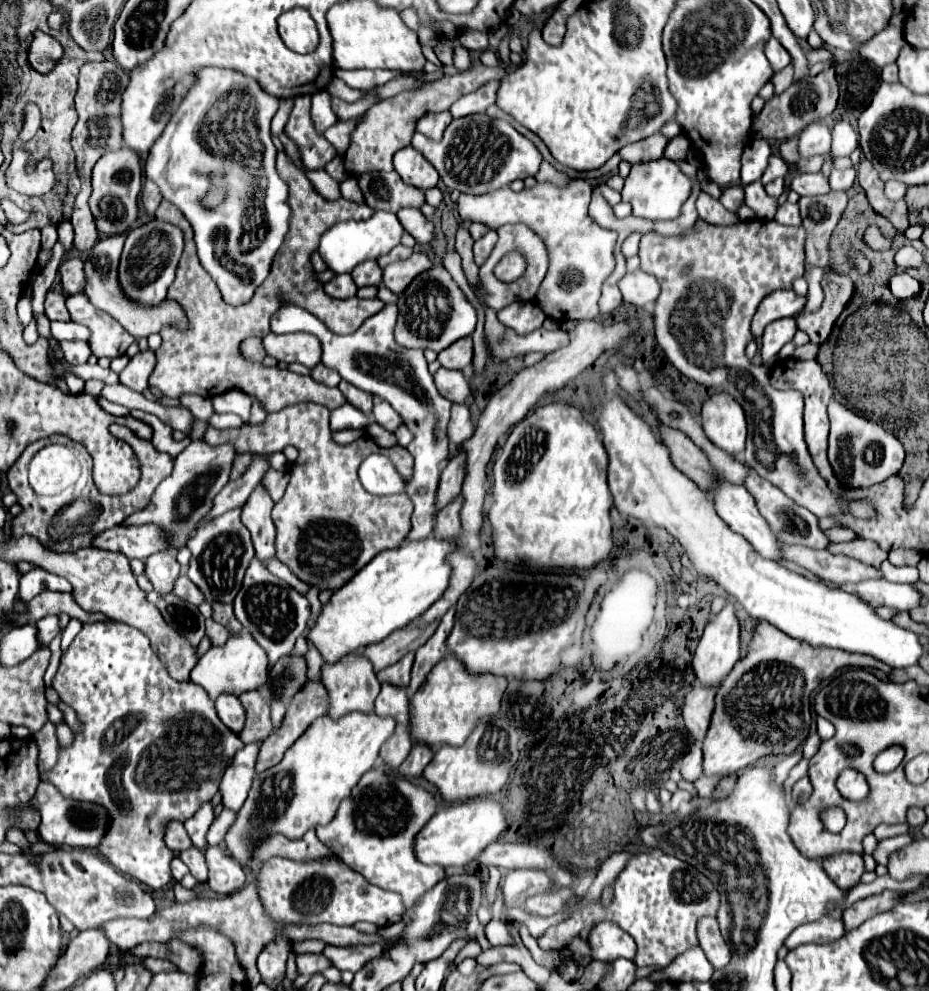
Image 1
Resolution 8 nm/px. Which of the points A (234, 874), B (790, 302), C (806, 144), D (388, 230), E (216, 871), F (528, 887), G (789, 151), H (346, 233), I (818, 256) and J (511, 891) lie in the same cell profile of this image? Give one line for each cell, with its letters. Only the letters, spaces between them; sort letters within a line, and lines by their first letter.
A E
B
C
D H
F J
G
I

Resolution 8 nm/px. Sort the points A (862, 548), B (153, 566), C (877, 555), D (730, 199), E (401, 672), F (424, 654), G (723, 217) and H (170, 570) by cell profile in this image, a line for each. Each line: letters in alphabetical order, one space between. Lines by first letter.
A C
B H
D
E
F
G

